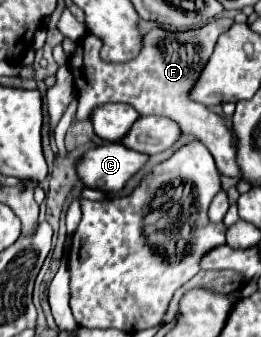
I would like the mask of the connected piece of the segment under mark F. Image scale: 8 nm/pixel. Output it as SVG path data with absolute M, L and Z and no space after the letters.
M218 17L204 23L198 29L176 33L166 31L162 27L154 27L142 37L140 55L132 63L124 63L122 67L106 67L106 63L102 63L98 57L102 41L92 34L86 34L70 57L70 71L74 73L74 87L78 95L78 111L74 119L88 121L92 117L92 111L106 103L128 103L140 115L162 115L176 121L182 133L188 133L204 143L204 147L214 157L220 173L228 177L240 177L240 169L234 157L236 147L230 131L230 121L218 117L202 103L190 99L190 91L198 81L204 65L208 63L218 37L232 23L234 23L232 19Z

